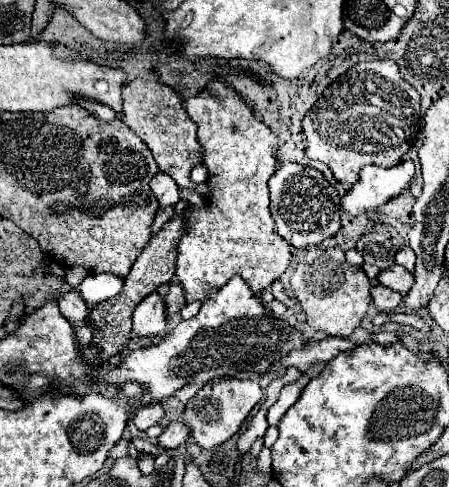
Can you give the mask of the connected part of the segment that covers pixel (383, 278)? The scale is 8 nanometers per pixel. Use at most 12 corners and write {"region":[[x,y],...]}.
{"region":[[395,264],[383,270],[379,284],[403,296],[415,284],[413,274]]}

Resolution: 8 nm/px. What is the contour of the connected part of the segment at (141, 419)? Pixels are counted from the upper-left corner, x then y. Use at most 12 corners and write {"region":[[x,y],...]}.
{"region":[[161,404],[137,410],[133,422],[139,430],[159,424],[165,416]]}

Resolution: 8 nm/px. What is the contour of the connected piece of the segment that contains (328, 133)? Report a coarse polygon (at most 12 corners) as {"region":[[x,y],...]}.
{"region":[[395,60],[357,62],[303,118],[339,182],[403,162],[419,94]]}

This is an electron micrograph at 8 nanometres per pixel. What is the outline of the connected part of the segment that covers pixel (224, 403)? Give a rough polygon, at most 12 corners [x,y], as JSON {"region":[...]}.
{"region":[[219,378],[187,402],[201,448],[229,440],[261,400],[259,380]]}

